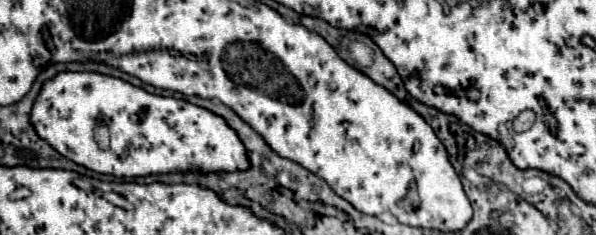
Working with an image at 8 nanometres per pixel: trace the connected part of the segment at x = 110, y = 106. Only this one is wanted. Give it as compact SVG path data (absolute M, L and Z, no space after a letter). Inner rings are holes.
M60 71L42 83L32 105L30 123L40 139L62 157L96 173L140 177L170 171L242 171L246 149L226 121L184 99L158 97L118 77L94 71ZM98 117L110 121L110 147L100 149L94 137Z

